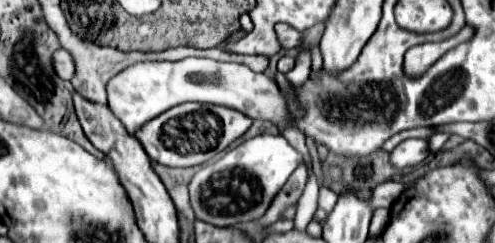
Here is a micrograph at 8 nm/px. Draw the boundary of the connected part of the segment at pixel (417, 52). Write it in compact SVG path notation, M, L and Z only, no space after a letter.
M463 27L457 35L439 41L439 43L421 43L411 47L405 53L405 73L409 77L415 77L419 73L423 73L425 69L429 69L441 55L445 55L449 49L453 49L455 45L459 45L459 41L467 41L467 37L471 35L471 27Z

